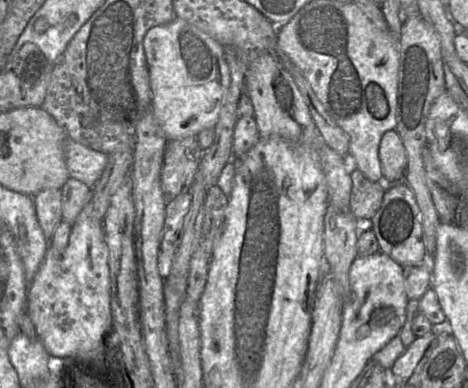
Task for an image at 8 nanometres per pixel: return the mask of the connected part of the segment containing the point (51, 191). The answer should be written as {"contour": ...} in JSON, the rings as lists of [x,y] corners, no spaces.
{"contour":[[[48,188],[32,196],[38,222],[46,241],[51,241],[62,219],[61,189]]]}

